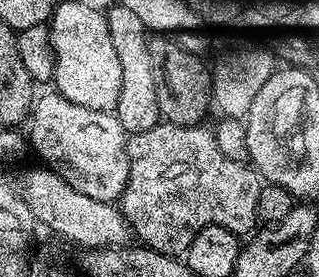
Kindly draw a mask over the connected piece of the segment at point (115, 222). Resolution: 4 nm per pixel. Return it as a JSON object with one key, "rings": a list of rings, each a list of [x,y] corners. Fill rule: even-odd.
{"rings":[[[47,165],[28,167],[20,175],[18,190],[22,201],[30,209],[33,220],[44,227],[49,227],[56,235],[77,243],[80,249],[97,247],[127,247],[133,242],[132,227],[121,214],[116,203],[94,201],[86,193],[78,193],[57,171]]]}

